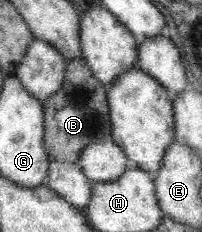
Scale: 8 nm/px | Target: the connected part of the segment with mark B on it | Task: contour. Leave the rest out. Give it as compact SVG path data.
M81 55L67 62L63 86L42 104L45 110L44 145L49 159L54 162L76 163L89 144L109 136L113 127L109 117L107 88L92 75Z

